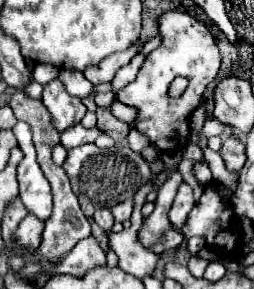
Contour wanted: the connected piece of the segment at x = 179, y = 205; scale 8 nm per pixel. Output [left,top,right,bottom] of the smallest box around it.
[170,181,194,229]

